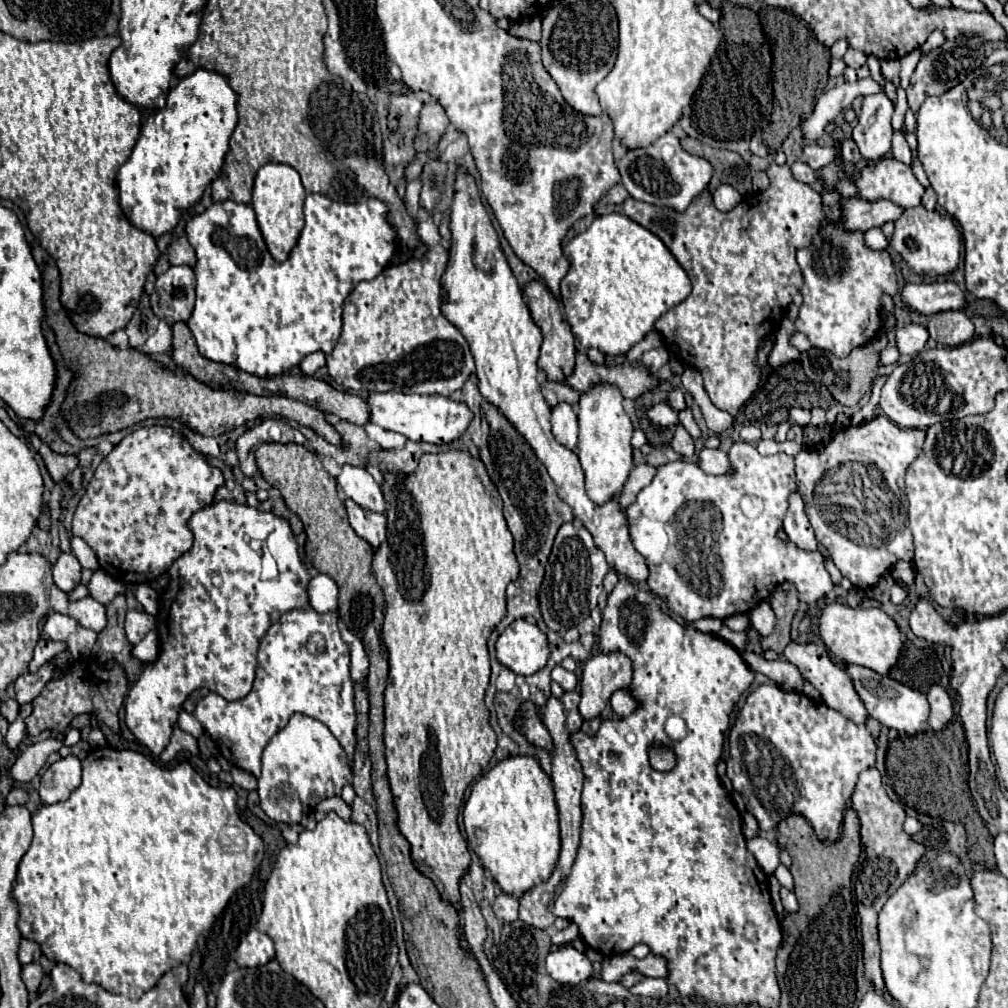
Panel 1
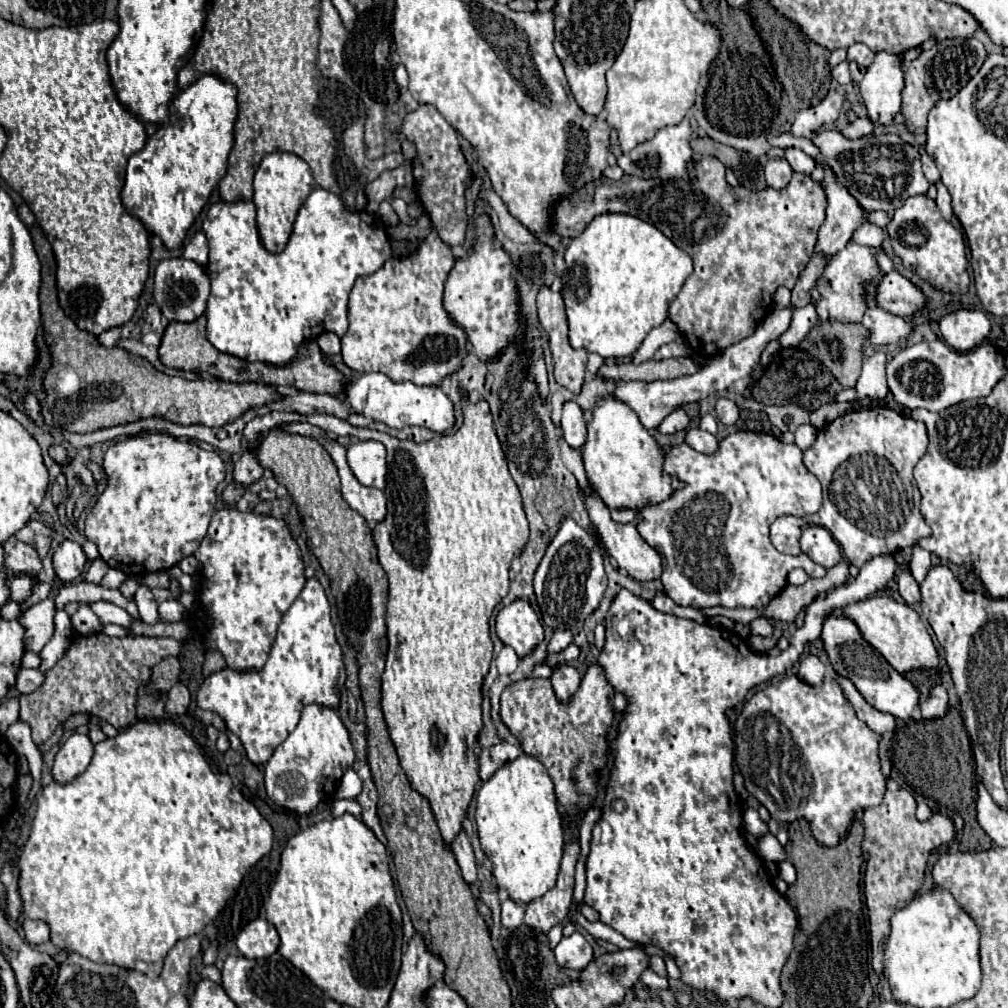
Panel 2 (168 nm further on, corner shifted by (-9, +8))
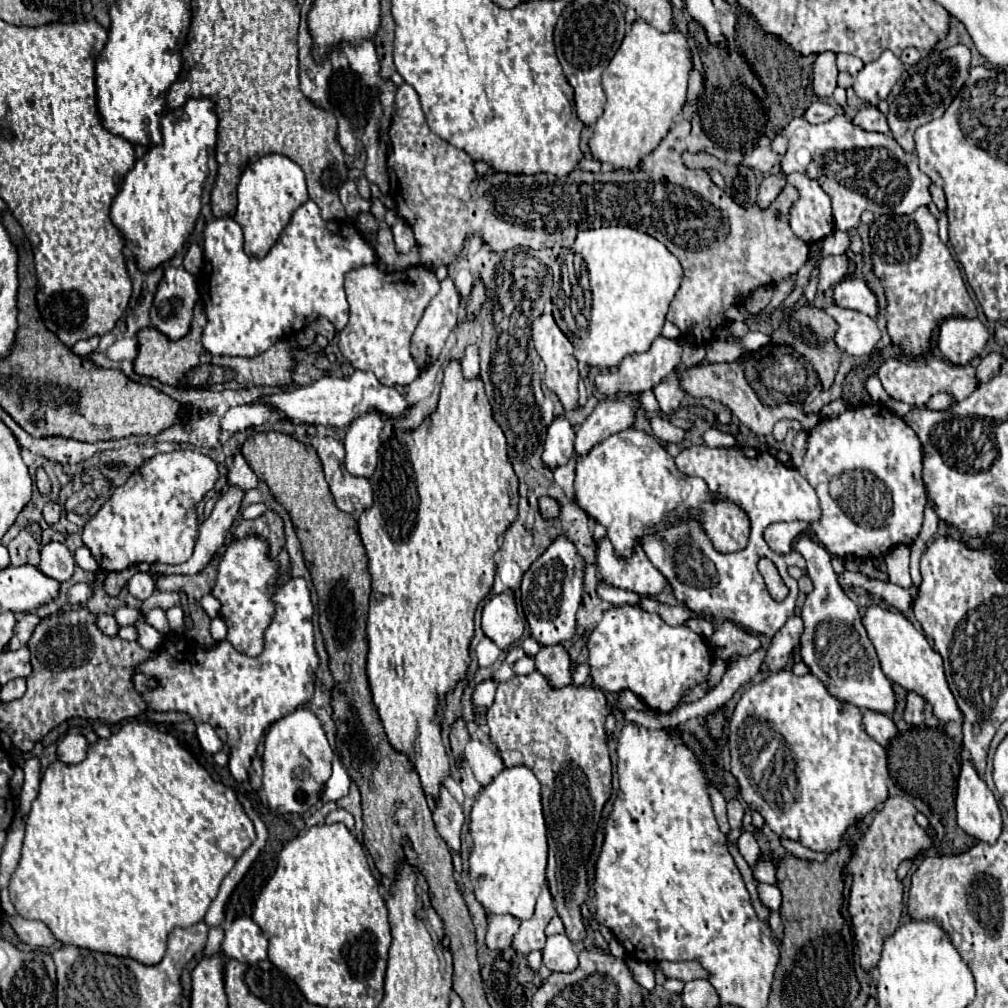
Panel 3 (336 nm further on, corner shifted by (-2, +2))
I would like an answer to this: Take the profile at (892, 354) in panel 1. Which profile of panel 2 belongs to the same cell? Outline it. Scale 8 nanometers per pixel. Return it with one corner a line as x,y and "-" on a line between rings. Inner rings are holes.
874,352
870,358
866,358
862,366
862,374
856,382
854,388
844,388
840,394
834,396
838,402
852,402
856,398
874,398
874,400
884,400
888,394
888,384
886,384
886,352

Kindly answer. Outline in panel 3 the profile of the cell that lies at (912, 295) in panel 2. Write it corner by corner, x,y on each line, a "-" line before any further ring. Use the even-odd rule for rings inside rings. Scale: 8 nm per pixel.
845,278
839,282
833,288
833,302
841,308
863,312
871,318
877,314
877,298
867,288
863,278

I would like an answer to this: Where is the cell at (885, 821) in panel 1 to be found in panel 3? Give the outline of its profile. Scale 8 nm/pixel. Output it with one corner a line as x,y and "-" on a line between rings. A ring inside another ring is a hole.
891,796
883,804
883,810
877,812
865,836
859,840
855,856
849,862
849,874
853,882
847,912
851,916
859,948
859,962
863,970
871,970
877,966
883,950
883,940
891,936
891,932
895,932
901,918
903,884
897,880
895,874
897,864
901,864
907,858
913,858
917,852
927,850
931,846
931,838
927,830
917,826
915,814
917,810
909,800
905,800
903,796

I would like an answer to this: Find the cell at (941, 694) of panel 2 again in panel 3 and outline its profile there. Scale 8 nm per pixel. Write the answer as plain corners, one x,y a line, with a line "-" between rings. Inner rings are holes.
909,692
907,694
907,708
905,708
905,714
903,714
903,720
911,726
921,726
923,724
923,710
925,710
925,700
915,694
915,692

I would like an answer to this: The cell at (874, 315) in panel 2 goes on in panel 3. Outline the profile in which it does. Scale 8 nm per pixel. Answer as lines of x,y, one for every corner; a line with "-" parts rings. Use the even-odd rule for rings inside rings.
827,306
825,312
837,322
835,344
843,352
853,356
865,356
879,342
881,332
873,318
855,310
839,308
839,306

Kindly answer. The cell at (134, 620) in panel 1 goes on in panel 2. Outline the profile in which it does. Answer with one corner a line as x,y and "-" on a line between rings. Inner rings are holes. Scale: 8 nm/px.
140,586
136,596
134,596
134,602
138,606
138,614
140,614
140,620
146,622
146,624
158,624
160,622
160,614
158,614
158,602
154,600
152,592
146,588
146,586

